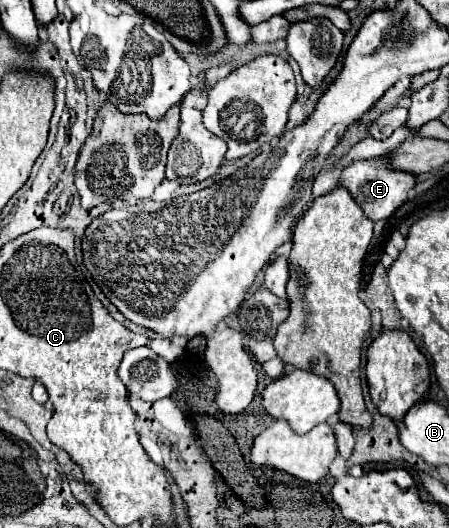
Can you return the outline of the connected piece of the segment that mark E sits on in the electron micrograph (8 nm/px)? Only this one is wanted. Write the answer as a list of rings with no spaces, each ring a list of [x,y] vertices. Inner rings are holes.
[[[363,159],[363,161],[355,161],[351,167],[343,169],[343,173],[339,177],[339,185],[349,189],[351,197],[357,201],[357,205],[363,209],[363,213],[371,221],[379,221],[379,219],[389,217],[397,207],[403,205],[409,191],[415,187],[415,177],[409,173],[403,173],[403,171],[391,171],[391,169],[383,167],[377,159]]]

